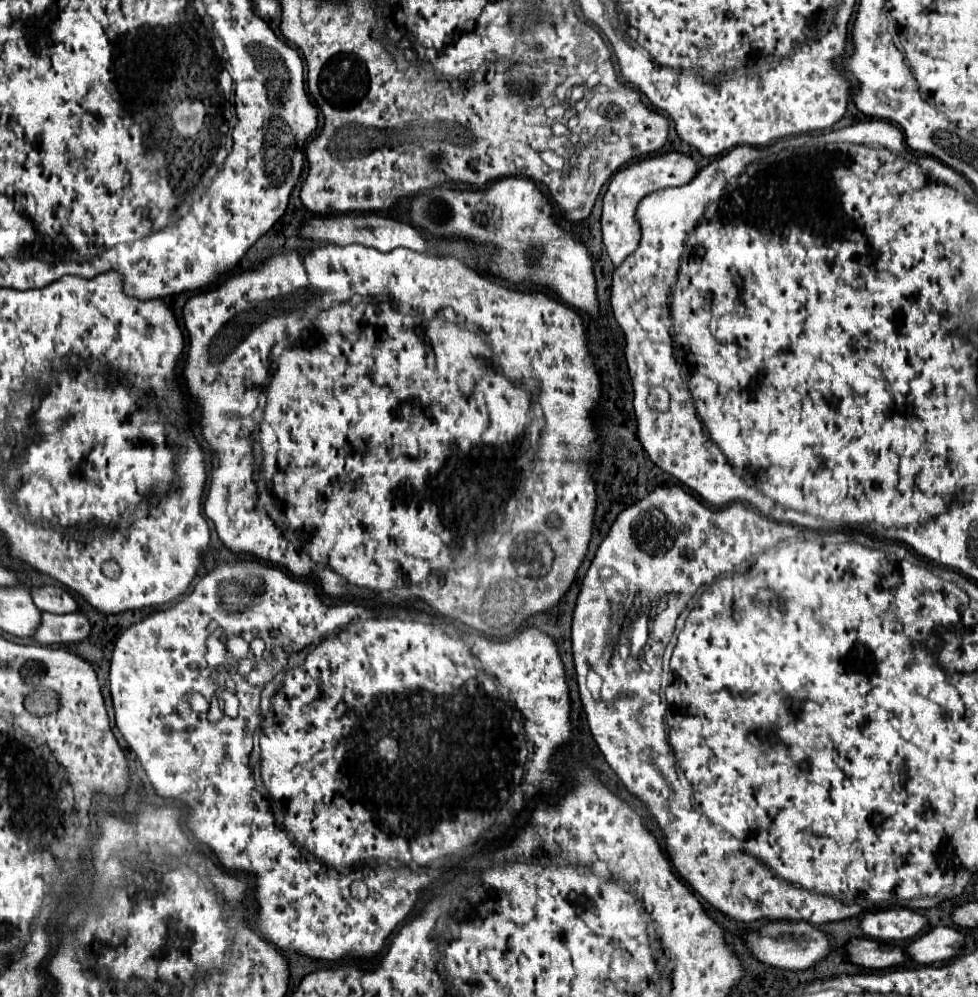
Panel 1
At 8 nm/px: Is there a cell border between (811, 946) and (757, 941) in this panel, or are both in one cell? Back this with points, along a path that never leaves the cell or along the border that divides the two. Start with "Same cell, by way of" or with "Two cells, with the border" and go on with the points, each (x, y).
Same cell, by way of (808, 955)

